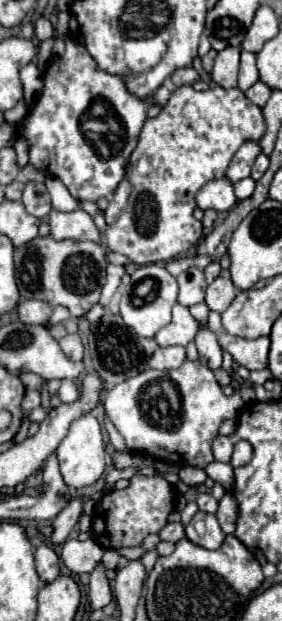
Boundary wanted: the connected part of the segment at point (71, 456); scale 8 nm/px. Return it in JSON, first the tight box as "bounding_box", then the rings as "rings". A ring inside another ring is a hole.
{"bounding_box":[56,413,106,489],"rings":[[[84,413],[82,417],[74,419],[70,423],[68,435],[60,441],[58,449],[56,449],[56,457],[60,461],[60,473],[64,477],[64,483],[68,487],[74,489],[82,489],[86,485],[92,485],[94,481],[98,481],[104,473],[106,467],[106,453],[104,453],[104,439],[102,439],[102,429],[100,423],[94,415]]]}

